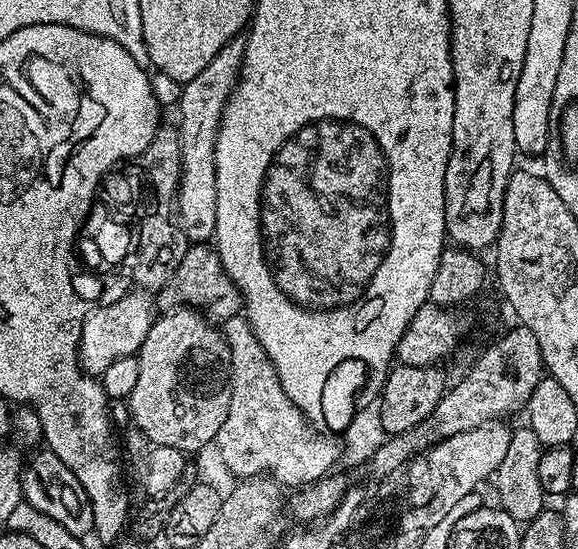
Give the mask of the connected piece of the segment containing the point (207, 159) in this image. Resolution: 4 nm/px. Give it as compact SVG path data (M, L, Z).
M239 35L224 43L224 47L216 51L212 63L208 63L208 67L204 67L204 71L200 71L196 79L182 85L182 94L176 106L176 128L180 139L182 164L176 206L178 205L178 221L182 224L180 232L190 243L209 242L216 231L216 135L222 122L225 101L234 94L245 50L245 36Z

